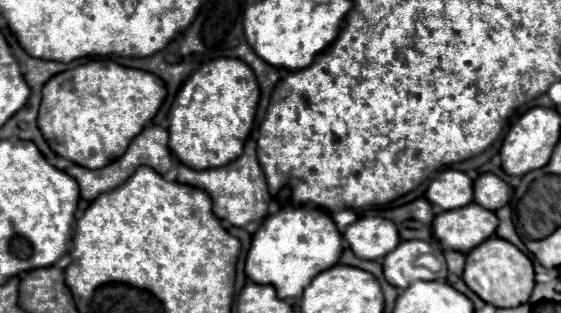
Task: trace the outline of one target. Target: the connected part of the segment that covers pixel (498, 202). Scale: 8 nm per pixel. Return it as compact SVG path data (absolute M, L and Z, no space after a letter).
M491 172L481 174L473 182L473 190L475 190L475 202L489 210L497 210L497 208L505 206L509 202L509 194L511 194L509 184Z

